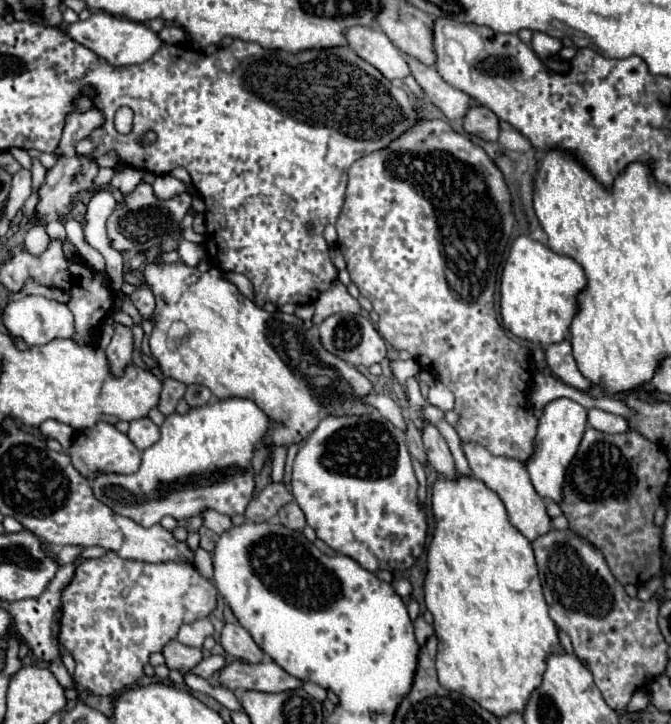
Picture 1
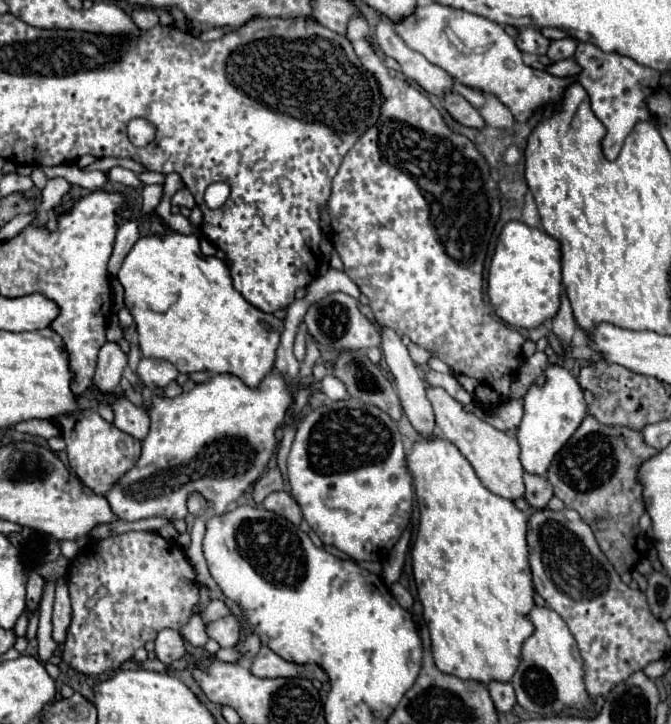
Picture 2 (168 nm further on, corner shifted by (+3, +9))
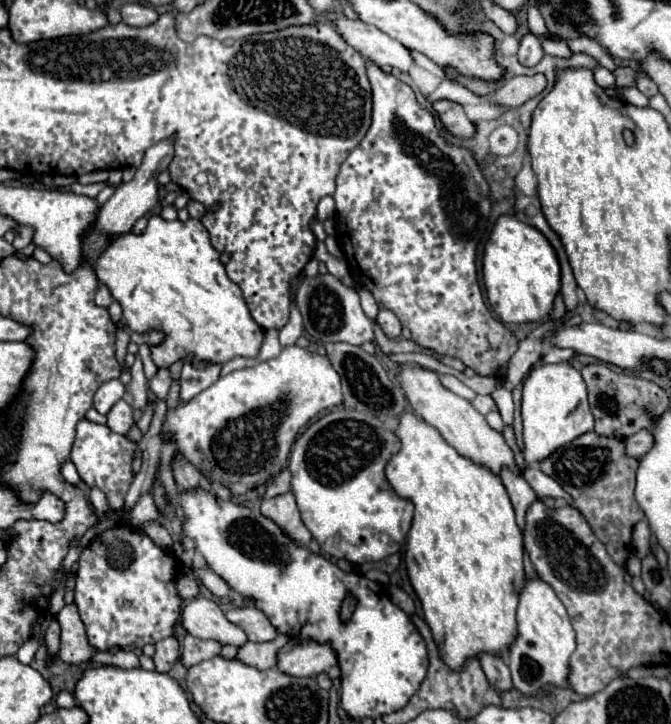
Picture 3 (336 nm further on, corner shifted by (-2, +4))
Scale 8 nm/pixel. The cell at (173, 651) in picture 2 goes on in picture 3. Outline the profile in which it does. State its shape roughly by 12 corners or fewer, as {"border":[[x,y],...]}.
{"border":[[174,636],[156,644],[154,664],[158,672],[170,672],[180,658]]}

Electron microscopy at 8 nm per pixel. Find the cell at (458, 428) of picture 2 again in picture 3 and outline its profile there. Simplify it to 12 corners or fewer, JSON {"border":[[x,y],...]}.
{"border":[[404,366],[416,414],[464,458],[520,474],[504,436],[438,374]]}

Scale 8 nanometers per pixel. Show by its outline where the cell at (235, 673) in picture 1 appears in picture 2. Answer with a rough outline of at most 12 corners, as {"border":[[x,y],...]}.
{"border":[[267,645],[251,663],[257,677],[327,681],[321,665],[289,663]]}

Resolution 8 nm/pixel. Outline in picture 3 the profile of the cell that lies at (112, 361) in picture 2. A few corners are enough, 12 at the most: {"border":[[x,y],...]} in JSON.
{"border":[[120,380],[104,382],[94,394],[100,414],[124,396]]}

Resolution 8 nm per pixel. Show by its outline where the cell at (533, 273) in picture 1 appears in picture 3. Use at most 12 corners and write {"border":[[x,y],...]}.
{"border":[[498,218],[484,252],[506,324],[544,320],[560,292],[550,242]]}

